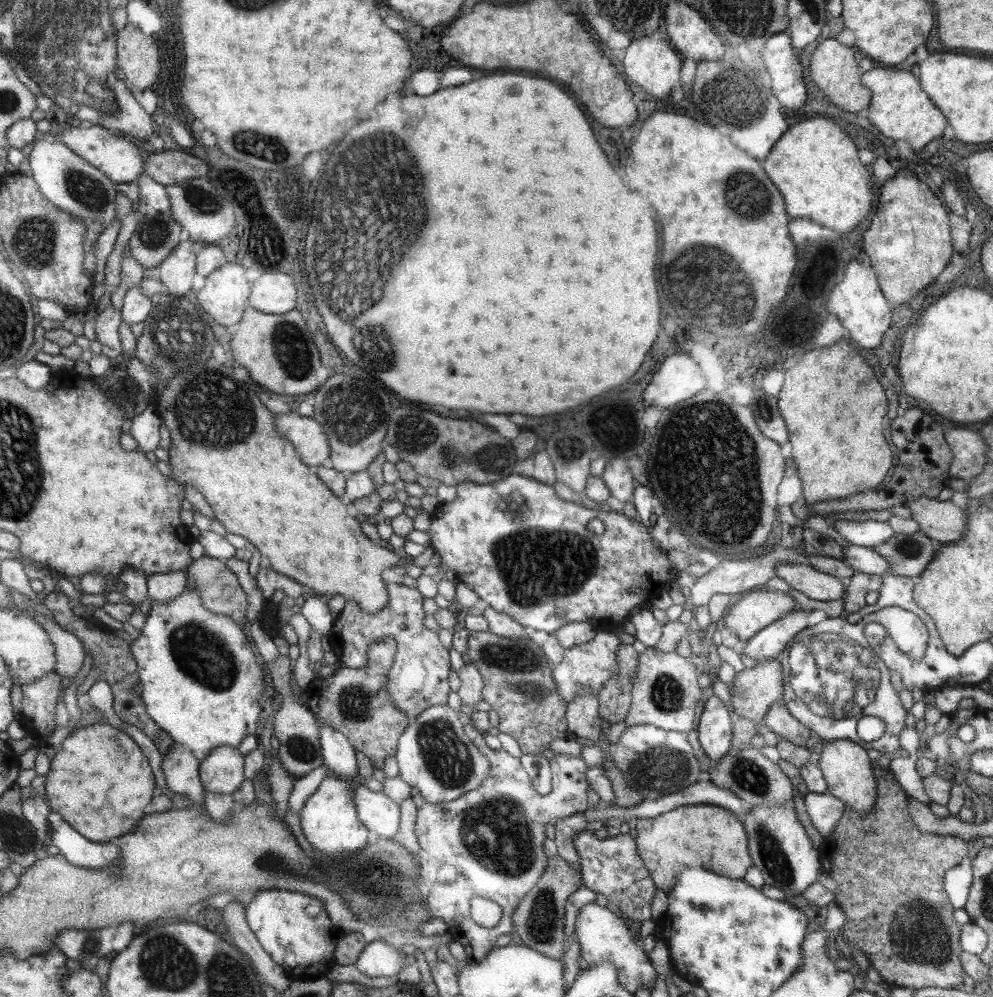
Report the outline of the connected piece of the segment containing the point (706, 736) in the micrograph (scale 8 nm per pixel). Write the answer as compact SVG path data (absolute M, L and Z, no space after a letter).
M713 695L705 704L700 726L699 742L713 763L716 763L729 752L733 740L733 722L728 708Z

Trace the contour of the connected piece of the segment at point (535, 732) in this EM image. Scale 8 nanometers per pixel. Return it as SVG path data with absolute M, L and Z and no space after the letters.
M489 631L471 632L468 637L467 654L470 661L472 661L471 664L478 670L480 676L483 678L482 699L487 701L491 709L496 710L498 717L500 717L500 724L498 726L500 733L510 735L515 739L524 754L542 754L546 748L552 748L550 744L554 742L554 739L568 736L567 703L564 702L563 695L559 692L559 684L556 683L555 680L555 671L550 660L544 655L542 647L539 647L530 638L504 638L491 634Z

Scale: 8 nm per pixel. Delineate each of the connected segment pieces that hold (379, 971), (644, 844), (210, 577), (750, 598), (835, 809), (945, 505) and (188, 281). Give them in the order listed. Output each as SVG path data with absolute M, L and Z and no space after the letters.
M381 938L367 944L355 965L368 978L376 978L376 976L398 976L404 965L416 965L416 960L409 955L401 957L394 945L386 943Z
M686 805L654 818L640 818L633 823L637 830L636 844L638 854L650 872L658 890L663 890L667 895L678 884L679 876L684 869L705 869L728 878L743 879L746 870L752 866L752 860L748 854L750 843L747 839L747 831L742 818L734 812L728 812L724 807Z
M204 555L196 559L188 568L186 580L187 588L192 591L199 591L202 595L204 606L208 611L215 614L227 615L239 626L248 628L247 621L247 594L243 591L238 576L230 569L225 561L210 558Z
M767 588L753 591L729 606L724 614L726 629L736 633L741 645L751 641L760 630L787 617L798 608L791 594Z
M809 792L805 795L805 805L812 824L822 837L834 832L834 826L846 810L845 804L830 792Z
M920 496L905 505L923 532L937 545L959 541L967 534L968 510L954 505L951 500Z
M192 240L180 242L180 246L153 274L168 287L169 297L187 295L196 274L196 252L192 252Z

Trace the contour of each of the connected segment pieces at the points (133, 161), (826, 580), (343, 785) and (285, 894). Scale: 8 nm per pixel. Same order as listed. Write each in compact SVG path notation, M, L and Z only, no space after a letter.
M95 125L93 128L76 127L58 135L60 140L70 146L76 154L83 155L93 166L102 170L113 182L128 184L138 180L144 174L143 157L135 145L126 141L122 136L115 136L108 128Z
M780 562L776 564L774 571L793 590L802 592L811 600L828 602L844 598L847 582L835 575L816 570L812 565Z
M329 774L299 812L302 832L308 842L315 851L328 854L328 858L346 858L367 845L368 828L358 818L353 800L353 787L359 783L357 779L348 781Z
M274 889L256 892L246 907L246 920L271 959L296 981L323 976L334 962L334 950L346 935L335 926L325 909L325 901L315 896Z

